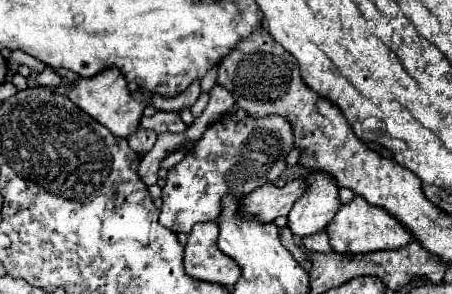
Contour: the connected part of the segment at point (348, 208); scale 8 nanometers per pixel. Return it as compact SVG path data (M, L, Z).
M354 197L350 203L342 205L338 215L326 227L326 233L336 253L370 253L382 249L398 249L414 239L412 233L396 217L392 217L382 207L366 203L366 199L362 197Z

